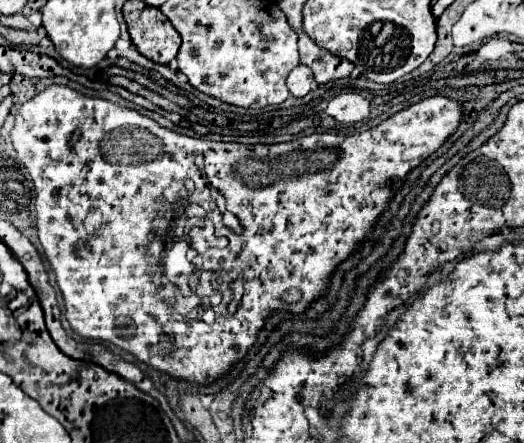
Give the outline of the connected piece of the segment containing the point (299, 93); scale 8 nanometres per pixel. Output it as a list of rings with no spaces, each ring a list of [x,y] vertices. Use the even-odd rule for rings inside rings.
[[[298,65],[288,75],[288,89],[294,97],[304,97],[304,95],[310,93],[312,81],[314,81],[312,69],[306,67],[306,65]]]

